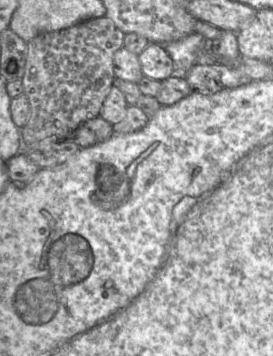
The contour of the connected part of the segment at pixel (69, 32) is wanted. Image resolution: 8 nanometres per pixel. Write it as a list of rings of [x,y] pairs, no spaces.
[[[103,16],[81,22],[70,28],[60,31],[39,34],[38,36],[27,42],[25,68],[21,81],[24,89],[23,92],[27,96],[29,101],[29,117],[26,124],[22,128],[20,128],[21,151],[22,146],[33,145],[34,143],[38,143],[44,139],[62,140],[66,138],[71,138],[83,123],[99,116],[103,102],[105,101],[109,90],[113,86],[116,79],[113,70],[113,58],[114,54],[121,47],[123,47],[124,36],[125,34],[120,29],[118,29],[118,27],[116,27],[116,25],[109,18]]]

